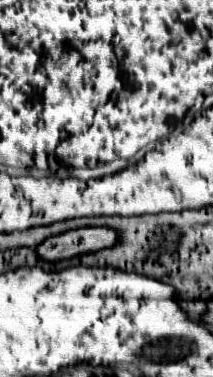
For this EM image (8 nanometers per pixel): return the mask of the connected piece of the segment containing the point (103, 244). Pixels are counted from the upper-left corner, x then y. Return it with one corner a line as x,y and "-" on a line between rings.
79,228
47,238
43,244
37,246
37,252
41,258
55,262
77,254
111,248
117,244
117,240
119,234
113,228

